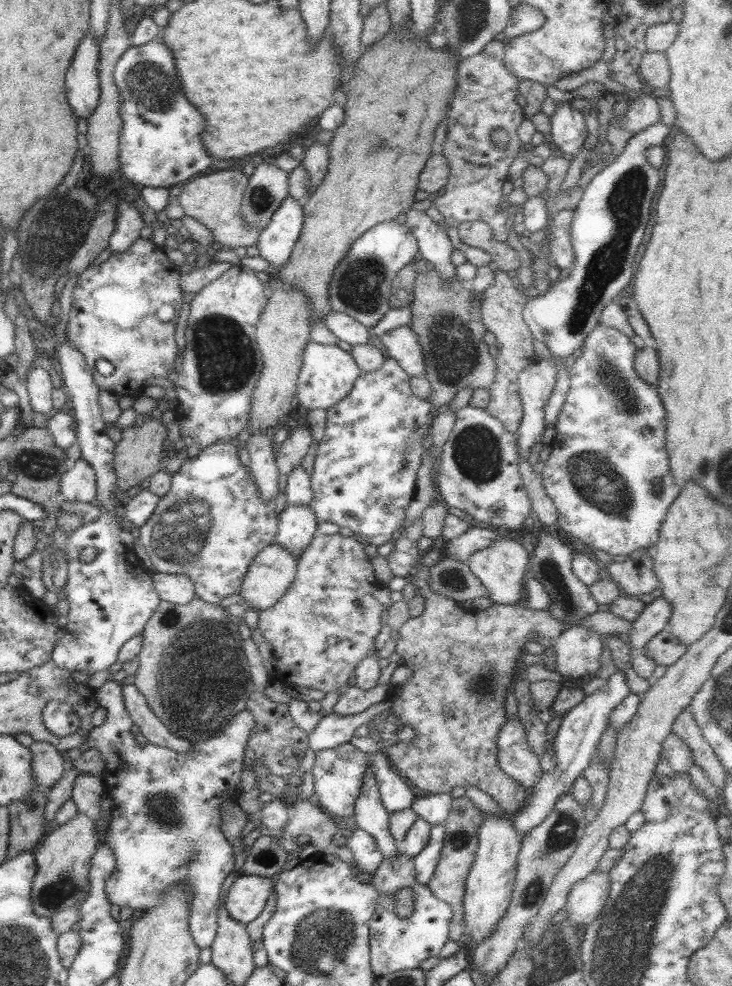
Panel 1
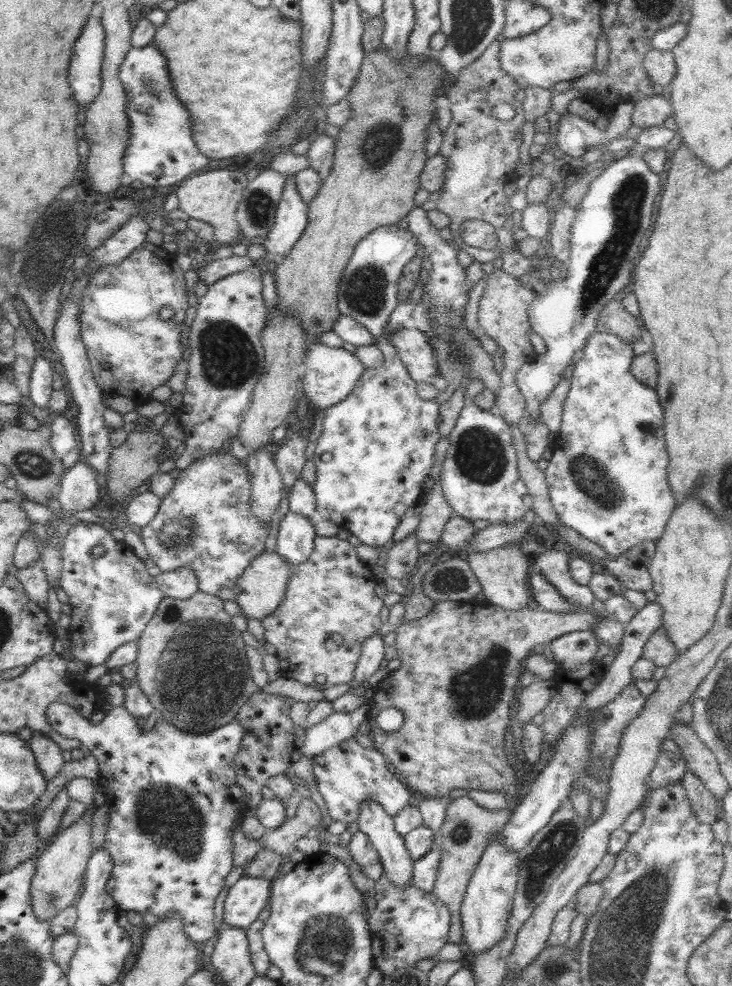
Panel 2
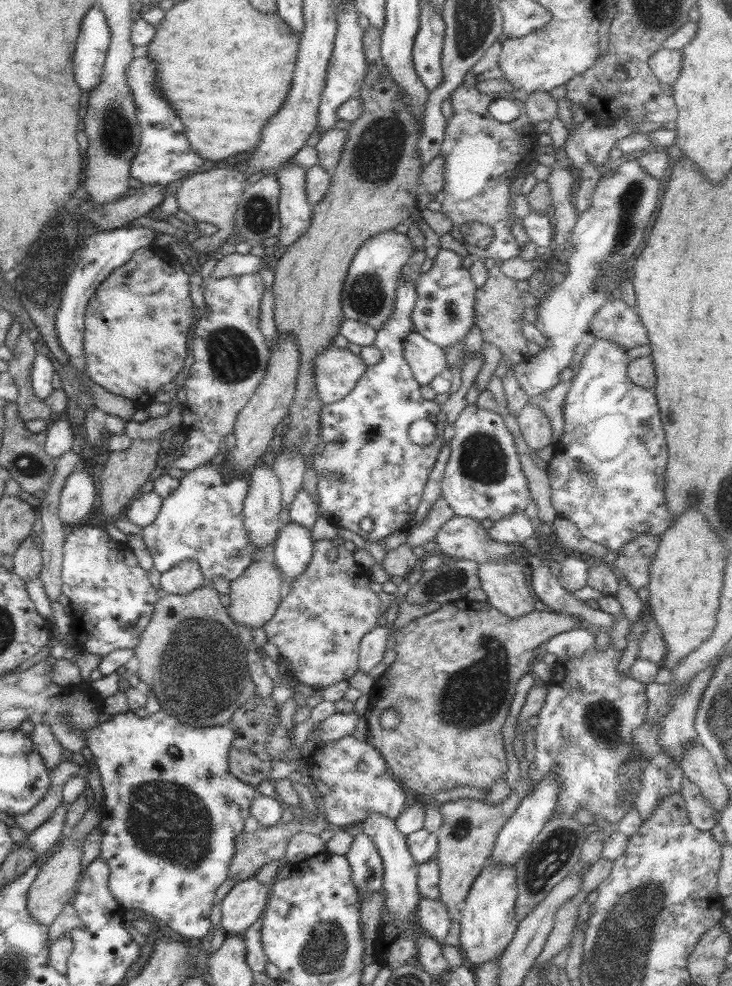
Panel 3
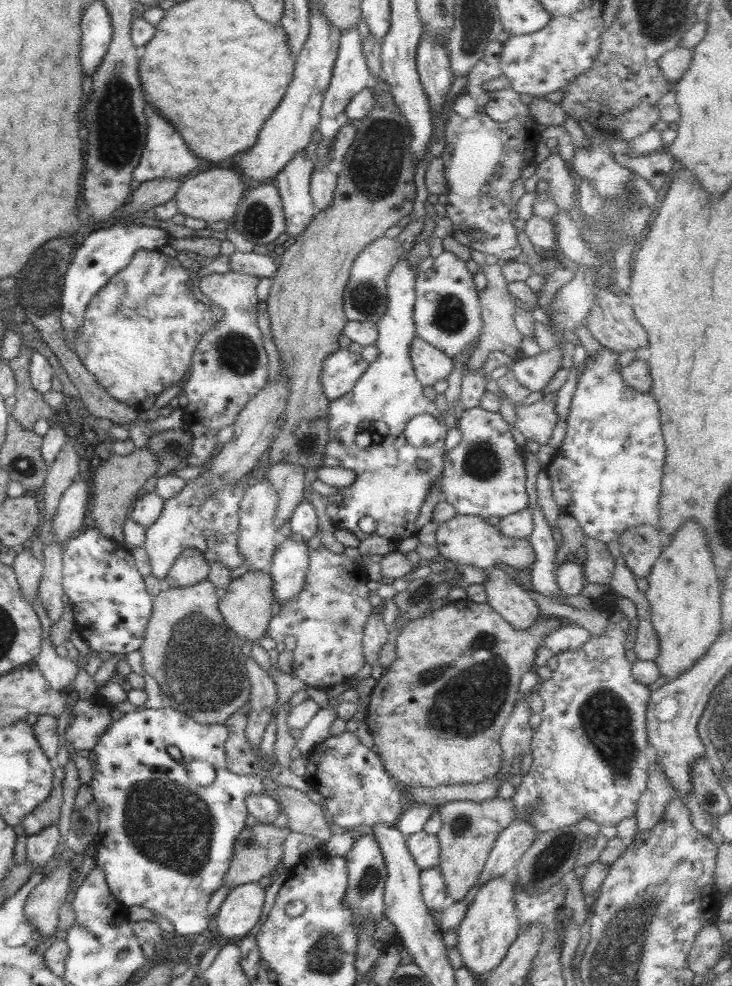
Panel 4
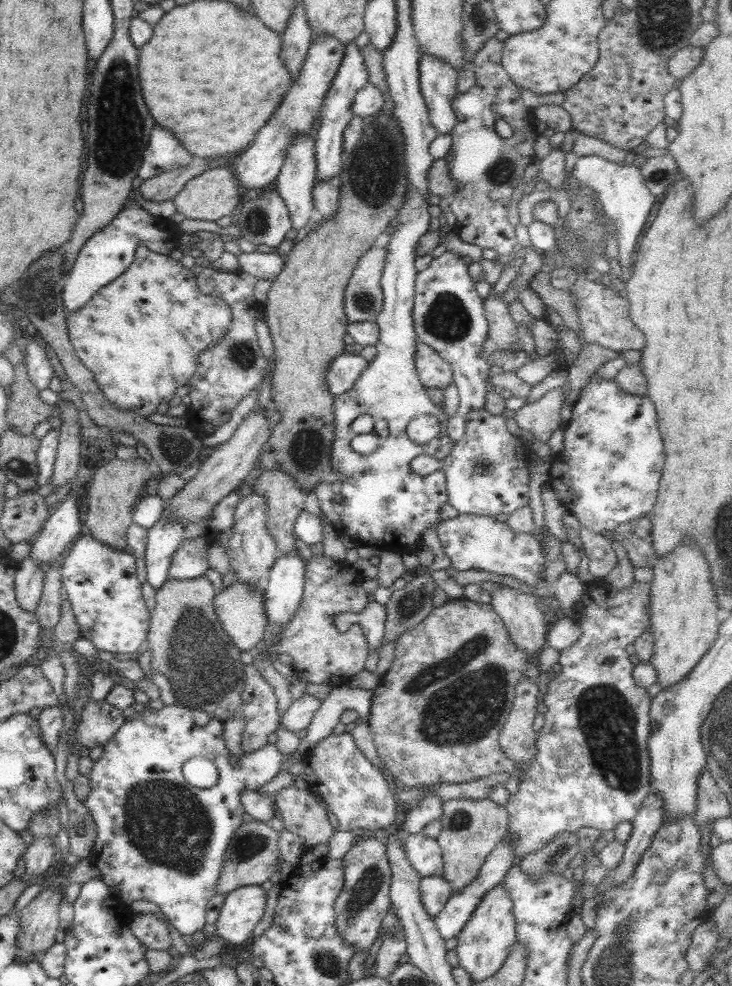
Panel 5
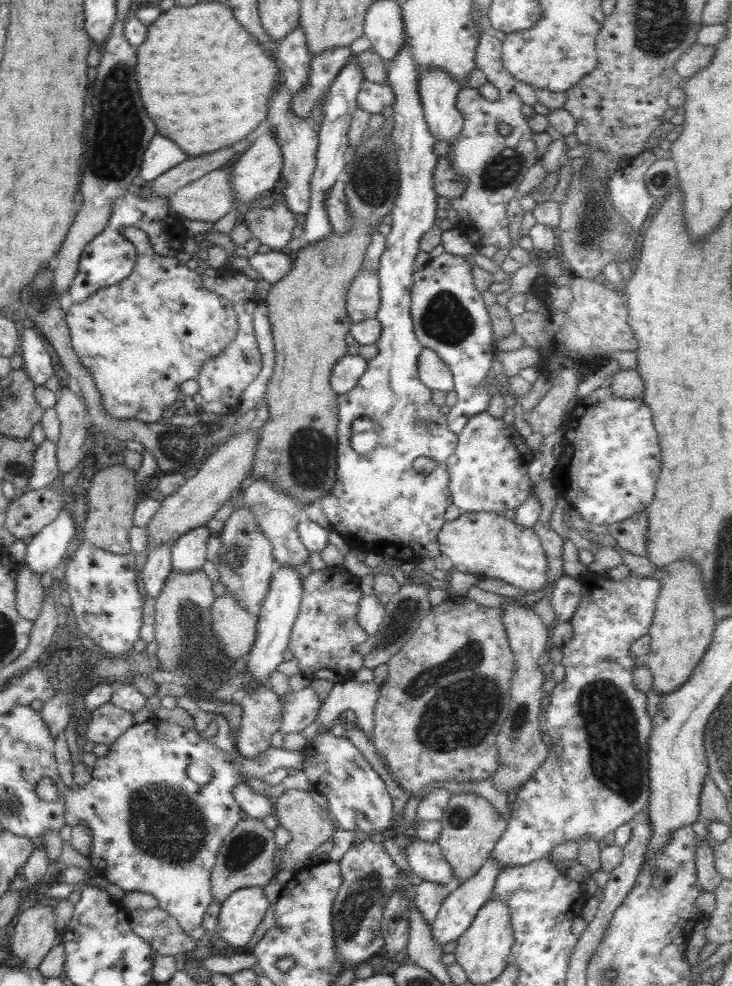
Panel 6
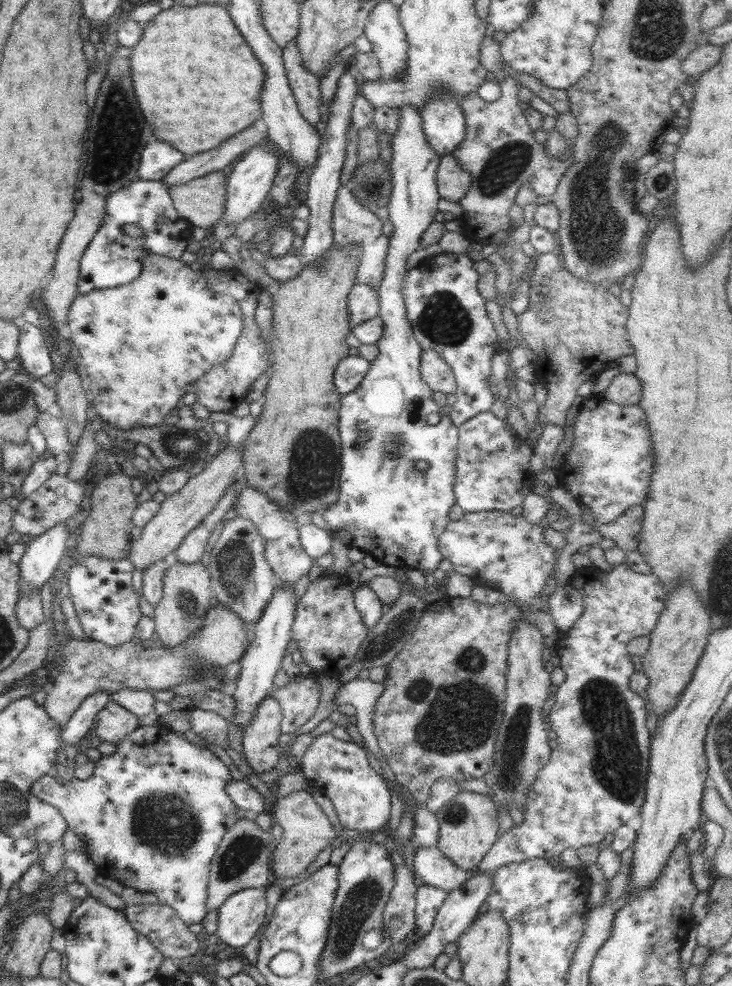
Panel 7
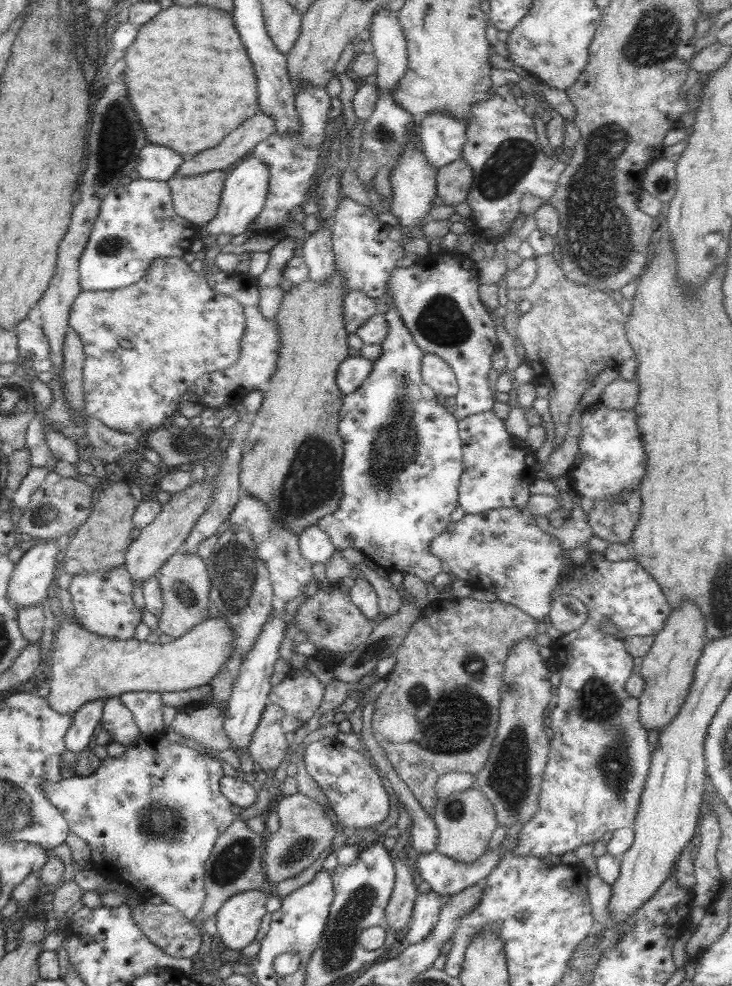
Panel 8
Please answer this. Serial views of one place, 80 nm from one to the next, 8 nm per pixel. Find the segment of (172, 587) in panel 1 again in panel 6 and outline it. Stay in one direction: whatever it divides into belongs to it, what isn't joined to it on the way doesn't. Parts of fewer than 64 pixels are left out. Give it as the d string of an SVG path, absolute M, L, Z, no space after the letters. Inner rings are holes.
M208 527L189 530L171 546L171 566L176 573L194 573L202 570L207 561Z

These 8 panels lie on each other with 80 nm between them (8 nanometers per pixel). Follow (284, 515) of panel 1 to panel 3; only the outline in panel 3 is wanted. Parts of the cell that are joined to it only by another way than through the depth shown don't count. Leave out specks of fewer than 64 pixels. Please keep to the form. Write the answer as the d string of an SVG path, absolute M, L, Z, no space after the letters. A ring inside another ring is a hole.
M290 521L284 525L274 541L272 562L282 574L284 592L292 580L296 580L306 570L313 555L313 538L310 531Z

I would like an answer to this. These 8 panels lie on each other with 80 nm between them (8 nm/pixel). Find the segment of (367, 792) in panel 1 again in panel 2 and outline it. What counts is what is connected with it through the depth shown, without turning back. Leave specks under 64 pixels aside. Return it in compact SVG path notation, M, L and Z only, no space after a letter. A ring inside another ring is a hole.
M366 799L356 820L358 830L367 834L378 851L383 872L395 887L403 889L412 880L414 859L405 847L405 840L395 829L393 817L381 808L378 801Z

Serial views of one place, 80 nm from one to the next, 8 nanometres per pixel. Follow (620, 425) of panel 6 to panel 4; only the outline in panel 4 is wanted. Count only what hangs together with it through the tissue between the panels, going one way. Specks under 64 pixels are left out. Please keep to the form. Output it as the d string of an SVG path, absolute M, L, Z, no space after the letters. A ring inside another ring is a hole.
M602 347L585 360L583 371L572 396L566 418L567 432L551 463L544 469L551 481L553 500L562 512L574 517L585 536L600 542L619 540L621 532L631 526L649 524L659 528L661 481L666 446L660 430L660 409L652 393L629 387L616 368L619 353Z

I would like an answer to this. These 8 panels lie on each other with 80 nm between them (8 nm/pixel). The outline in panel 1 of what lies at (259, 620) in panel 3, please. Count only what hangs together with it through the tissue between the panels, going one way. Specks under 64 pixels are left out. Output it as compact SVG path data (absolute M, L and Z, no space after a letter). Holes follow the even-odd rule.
M281 544L268 545L248 566L239 595L258 612L274 606L294 582L297 559Z

